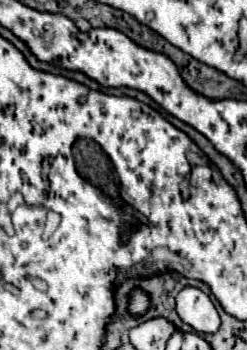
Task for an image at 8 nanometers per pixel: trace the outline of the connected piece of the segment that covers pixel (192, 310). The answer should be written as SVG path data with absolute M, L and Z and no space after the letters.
M186 286L176 296L176 312L184 324L190 324L200 334L212 334L220 328L220 316L210 296L200 288Z

